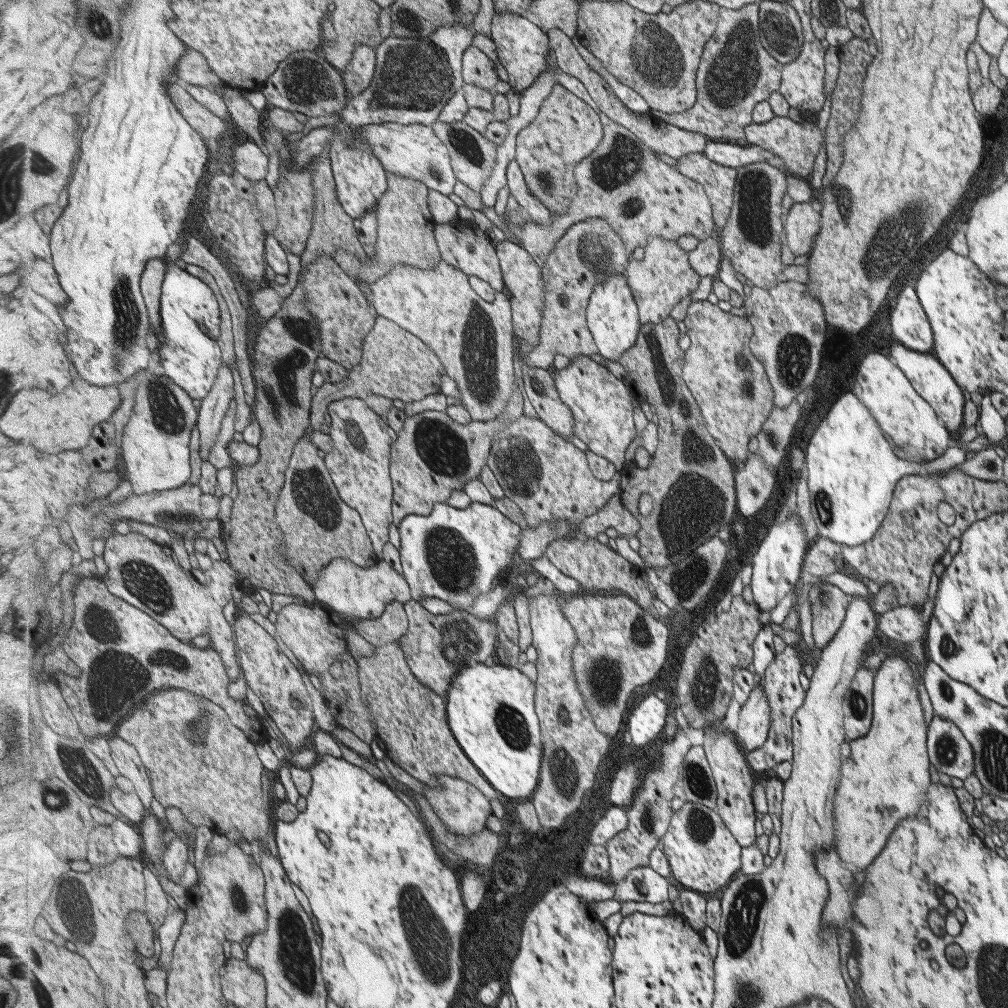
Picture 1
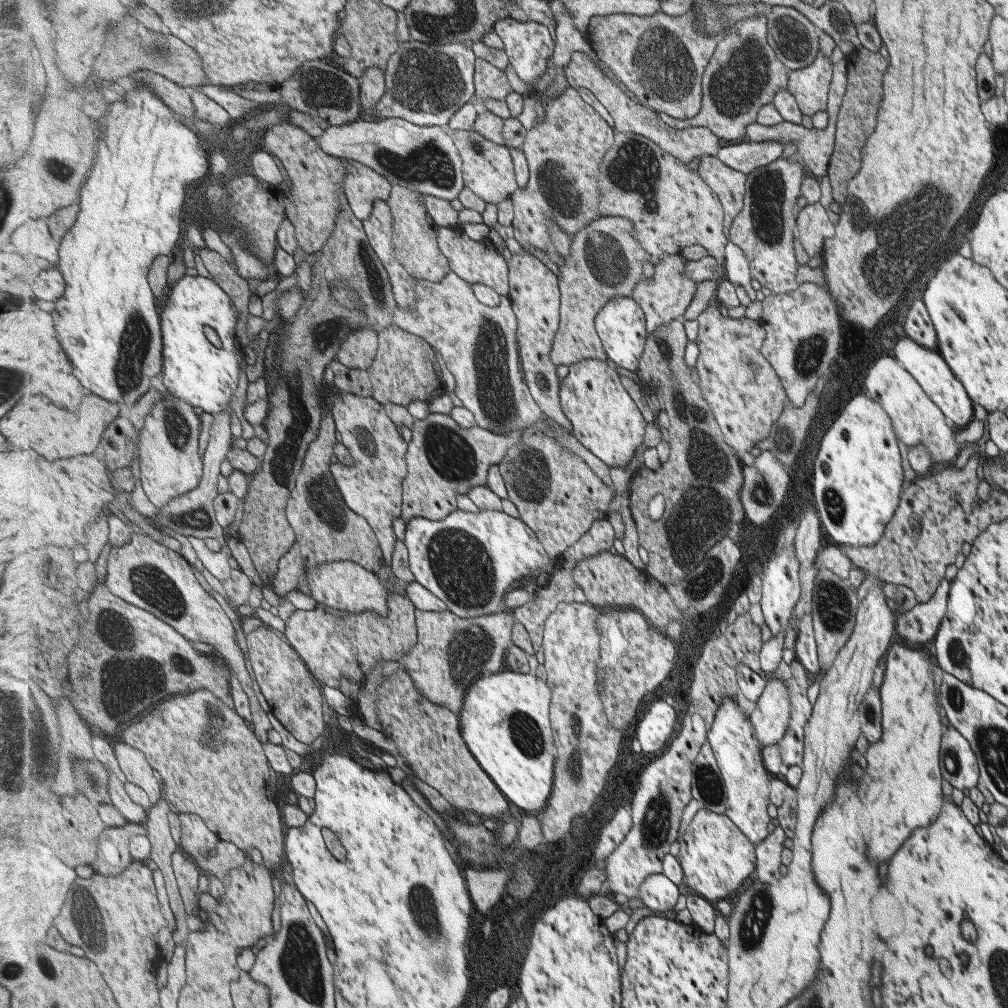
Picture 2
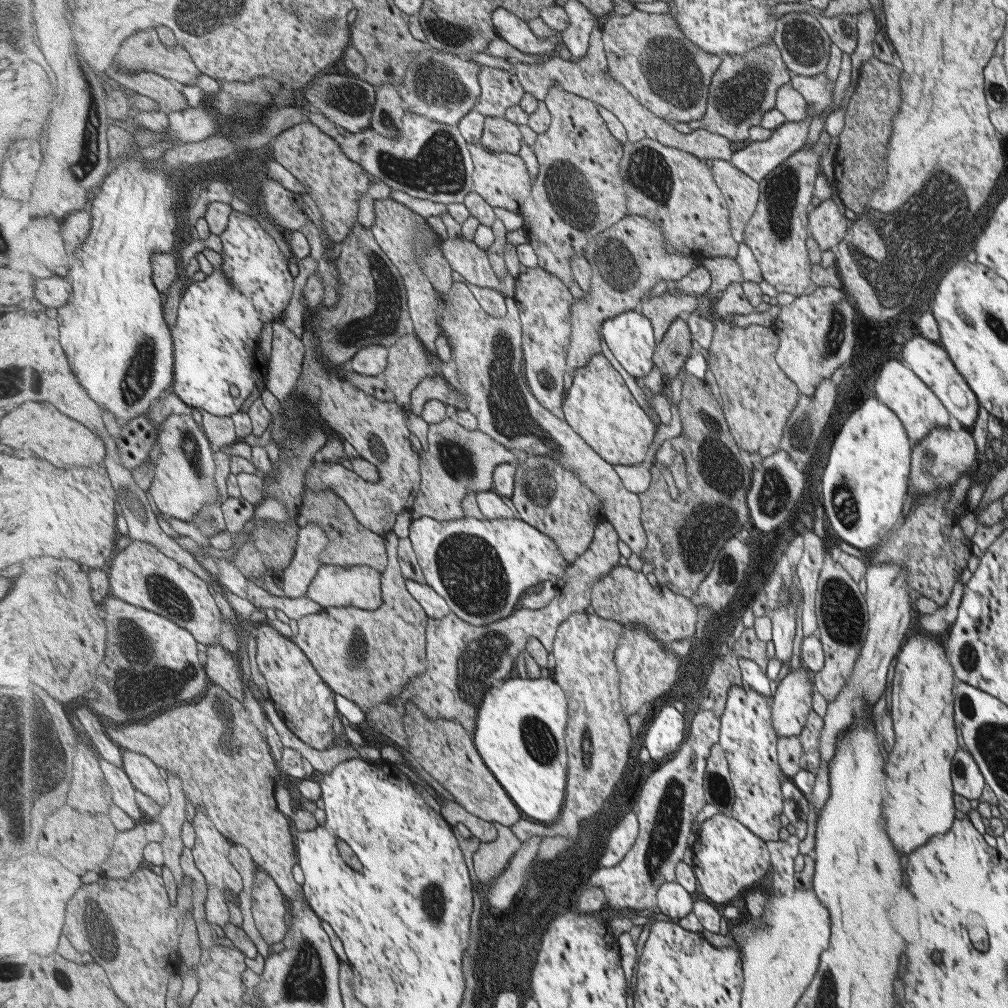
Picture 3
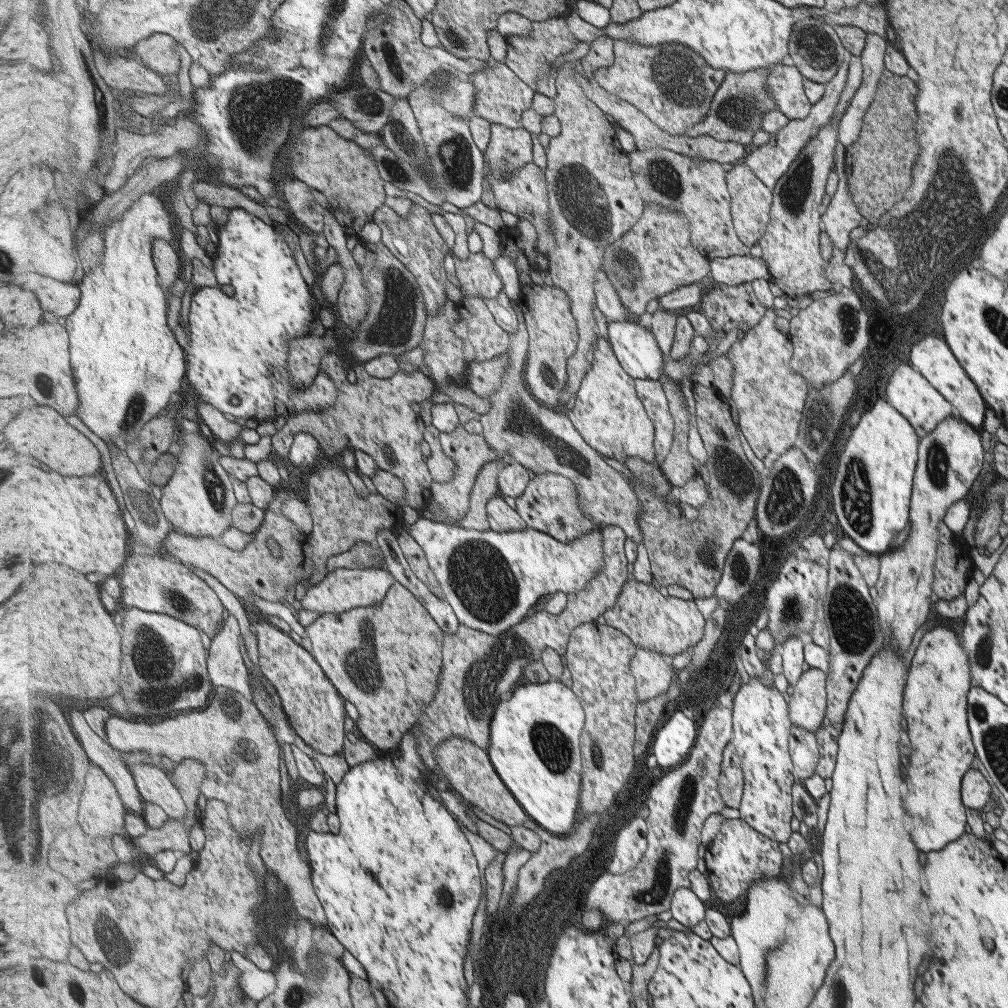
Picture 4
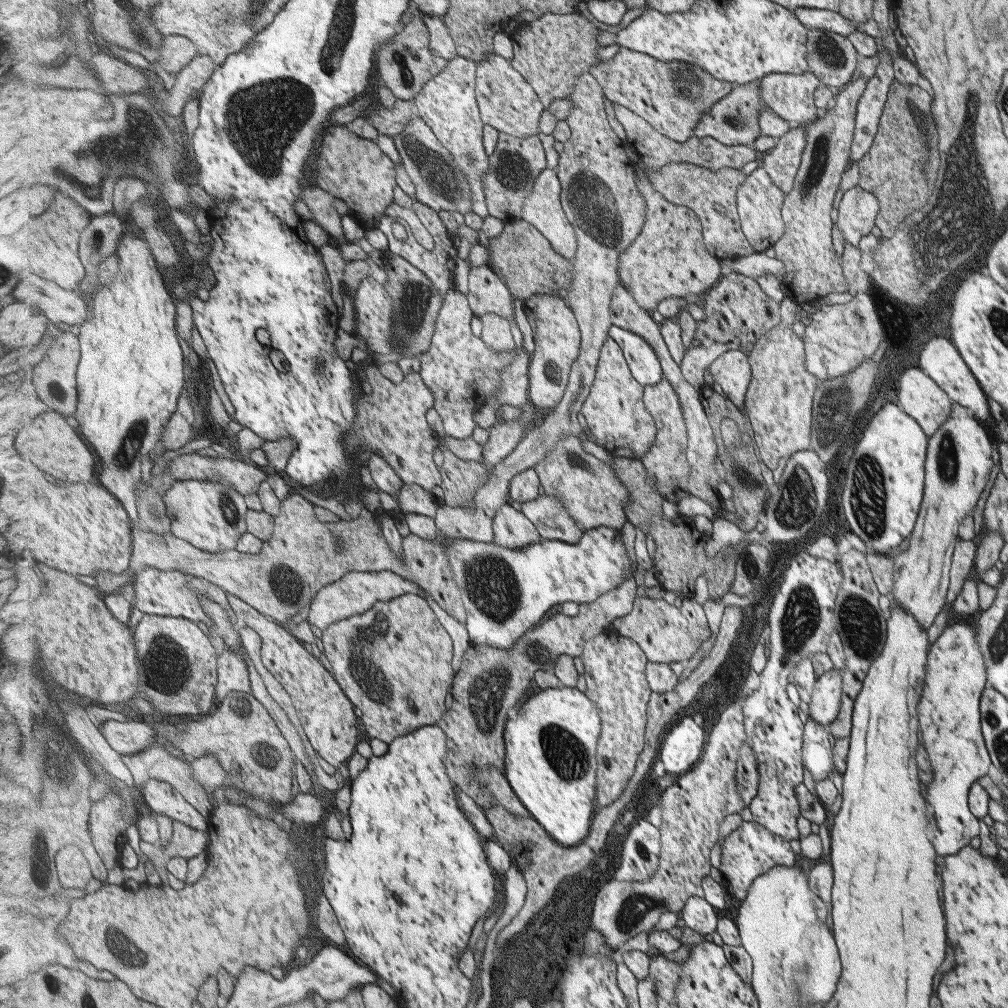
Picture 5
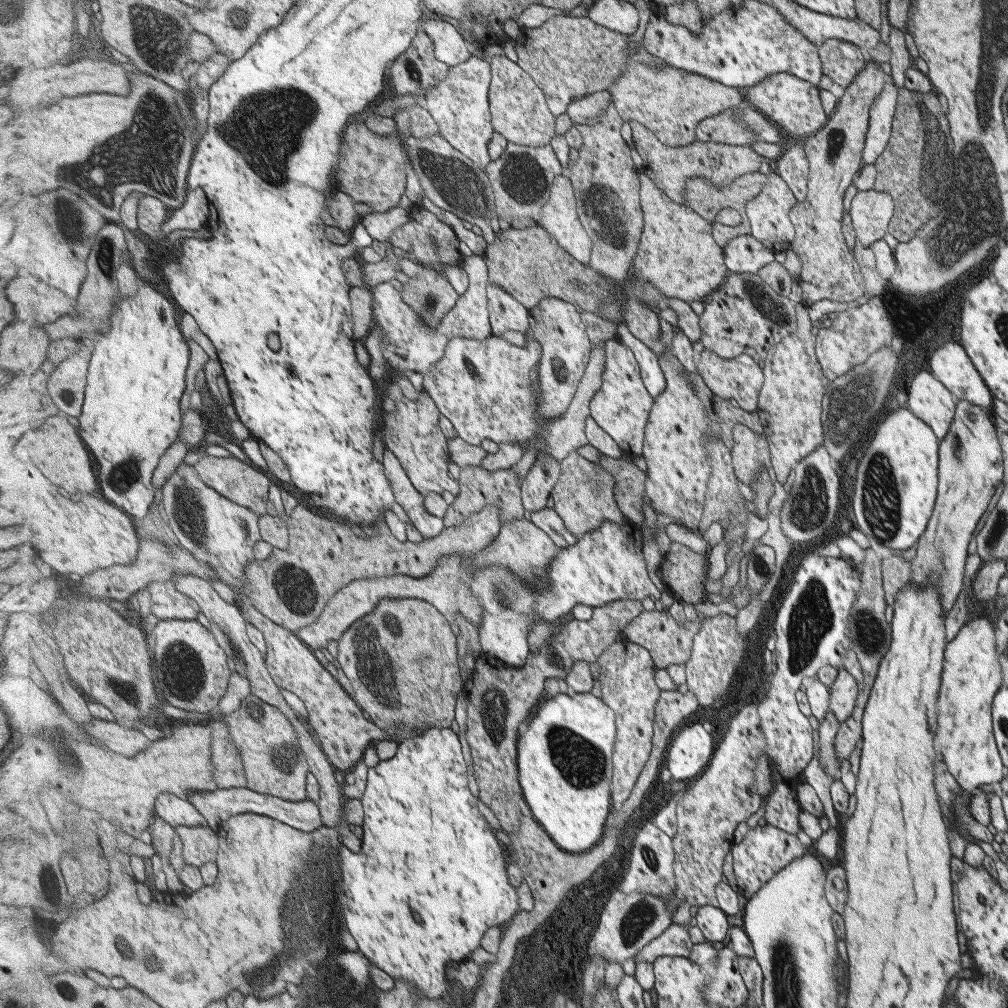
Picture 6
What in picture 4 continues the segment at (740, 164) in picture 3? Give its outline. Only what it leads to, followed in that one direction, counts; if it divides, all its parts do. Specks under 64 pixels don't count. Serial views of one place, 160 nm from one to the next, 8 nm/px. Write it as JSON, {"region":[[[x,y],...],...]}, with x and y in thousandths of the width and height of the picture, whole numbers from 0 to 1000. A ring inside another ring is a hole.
{"region":[[[836,62],[832,64],[830,72],[817,83],[816,95],[809,102],[804,104],[802,114],[793,119],[783,119],[779,125],[776,125],[770,132],[764,134],[764,138],[757,144],[752,145],[750,149],[738,155],[739,165],[744,167],[744,170],[761,186],[767,187],[771,179],[778,174],[781,166],[787,161],[787,158],[793,153],[793,150],[801,143],[804,137],[807,137],[811,130],[821,122],[824,112],[836,85],[838,85],[838,77],[840,75],[841,62]]]}

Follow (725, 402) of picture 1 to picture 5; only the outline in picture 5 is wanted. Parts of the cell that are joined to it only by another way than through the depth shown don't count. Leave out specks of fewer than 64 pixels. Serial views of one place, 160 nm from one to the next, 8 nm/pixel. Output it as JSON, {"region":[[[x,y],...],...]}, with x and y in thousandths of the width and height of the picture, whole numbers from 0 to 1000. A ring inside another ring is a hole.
{"region":[[[783,294],[778,295],[773,300],[773,323],[764,325],[739,349],[745,375],[739,388],[737,407],[747,429],[745,439],[762,465],[769,464],[773,454],[783,454],[788,448],[804,445],[802,423],[812,375],[800,367],[795,334],[785,328],[785,321],[790,317],[788,312],[796,312],[792,303]]]}

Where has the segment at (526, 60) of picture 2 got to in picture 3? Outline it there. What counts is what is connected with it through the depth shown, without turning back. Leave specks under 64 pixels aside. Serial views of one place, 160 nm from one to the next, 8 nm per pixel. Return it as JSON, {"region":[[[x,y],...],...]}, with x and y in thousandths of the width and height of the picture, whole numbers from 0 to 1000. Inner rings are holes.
{"region":[[[495,7],[487,17],[494,36],[519,53],[545,56],[551,50],[551,46],[557,43],[554,36],[531,36],[522,20],[502,8]]]}

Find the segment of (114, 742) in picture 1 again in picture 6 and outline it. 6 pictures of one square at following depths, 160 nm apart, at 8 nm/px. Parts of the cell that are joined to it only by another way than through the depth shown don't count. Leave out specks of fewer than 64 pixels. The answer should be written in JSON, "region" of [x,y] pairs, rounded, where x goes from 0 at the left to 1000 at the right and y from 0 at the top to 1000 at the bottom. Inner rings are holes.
{"region":[[[162,786],[156,791],[155,806],[173,820],[206,818],[205,813],[189,795],[169,786]]]}

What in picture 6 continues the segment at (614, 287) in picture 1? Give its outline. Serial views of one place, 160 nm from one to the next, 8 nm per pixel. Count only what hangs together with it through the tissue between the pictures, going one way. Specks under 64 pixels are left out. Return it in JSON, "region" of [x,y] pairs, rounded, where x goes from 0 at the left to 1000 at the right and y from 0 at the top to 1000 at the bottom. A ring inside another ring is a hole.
{"region":[[[621,319],[614,320],[612,335],[629,348],[641,384],[650,395],[653,395],[654,392],[660,389],[662,383],[661,370],[656,362],[656,353],[646,347],[646,344],[642,343],[637,336],[632,335]]]}

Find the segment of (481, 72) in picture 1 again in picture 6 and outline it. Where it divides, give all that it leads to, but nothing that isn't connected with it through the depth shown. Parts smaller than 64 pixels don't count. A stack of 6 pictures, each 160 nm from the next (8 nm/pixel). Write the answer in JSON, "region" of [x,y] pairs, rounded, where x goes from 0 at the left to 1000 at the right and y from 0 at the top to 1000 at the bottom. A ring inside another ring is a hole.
{"region":[[[489,56],[486,60],[487,71],[489,71],[489,79],[487,89],[485,89],[485,103],[487,103],[487,123],[491,131],[498,132],[505,141],[519,143],[523,145],[543,145],[547,143],[547,139],[553,135],[552,123],[553,116],[545,107],[542,93],[539,88],[533,83],[526,73],[520,69],[517,63],[509,63],[503,56]]]}

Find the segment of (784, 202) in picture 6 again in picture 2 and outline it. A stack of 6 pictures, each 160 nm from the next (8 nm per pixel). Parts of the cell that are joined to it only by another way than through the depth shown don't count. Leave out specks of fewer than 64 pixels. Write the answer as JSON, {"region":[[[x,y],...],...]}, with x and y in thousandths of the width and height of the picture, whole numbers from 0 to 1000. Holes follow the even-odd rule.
{"region":[[[697,154],[693,158],[691,173],[712,194],[717,208],[717,230],[724,228],[724,222],[737,204],[740,174],[719,165],[710,155]]]}

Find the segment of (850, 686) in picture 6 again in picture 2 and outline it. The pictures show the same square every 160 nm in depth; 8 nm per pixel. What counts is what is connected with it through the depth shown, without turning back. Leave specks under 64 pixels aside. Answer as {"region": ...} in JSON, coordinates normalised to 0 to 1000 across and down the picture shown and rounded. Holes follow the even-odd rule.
{"region":[[[760,673],[757,687],[742,709],[748,731],[756,740],[775,734],[784,711],[784,693],[781,682],[775,674]]]}

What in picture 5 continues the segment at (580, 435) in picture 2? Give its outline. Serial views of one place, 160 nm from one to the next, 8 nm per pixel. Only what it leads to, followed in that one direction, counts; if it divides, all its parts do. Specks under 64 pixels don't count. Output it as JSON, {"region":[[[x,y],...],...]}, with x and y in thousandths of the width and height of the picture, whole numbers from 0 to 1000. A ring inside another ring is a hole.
{"region":[[[604,334],[596,346],[591,376],[576,407],[584,421],[578,435],[600,444],[605,451],[636,454],[652,437],[649,413],[639,399],[640,384],[629,374],[617,343]]]}

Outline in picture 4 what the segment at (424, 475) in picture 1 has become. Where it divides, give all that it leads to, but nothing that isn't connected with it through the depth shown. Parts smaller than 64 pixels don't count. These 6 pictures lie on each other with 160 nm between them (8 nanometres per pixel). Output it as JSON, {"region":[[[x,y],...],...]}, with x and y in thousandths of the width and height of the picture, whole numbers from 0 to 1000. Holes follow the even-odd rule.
{"region":[[[456,421],[453,423],[453,427],[438,431],[438,442],[439,447],[443,452],[446,452],[451,458],[453,458],[453,468],[451,476],[445,479],[436,479],[431,478],[429,482],[429,492],[426,494],[426,499],[421,507],[421,512],[426,515],[430,512],[438,514],[438,518],[441,515],[456,517],[458,514],[463,512],[465,505],[467,504],[467,489],[470,484],[471,478],[474,477],[475,470],[477,466],[482,462],[483,459],[494,457],[497,452],[489,446],[483,437],[475,431],[466,431],[459,423]],[[429,499],[436,500],[436,506],[430,507],[425,506],[425,503],[429,502]]]}

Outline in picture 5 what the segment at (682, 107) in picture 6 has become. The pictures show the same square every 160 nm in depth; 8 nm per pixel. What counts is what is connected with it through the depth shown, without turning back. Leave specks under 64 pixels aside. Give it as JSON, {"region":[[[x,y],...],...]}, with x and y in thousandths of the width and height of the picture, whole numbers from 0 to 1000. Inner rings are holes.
{"region":[[[615,47],[610,57],[594,62],[584,72],[602,89],[604,99],[641,117],[656,133],[672,141],[682,141],[682,117],[691,121],[705,104],[725,91],[727,83],[709,78],[699,69],[678,61],[657,62],[638,51]]]}

